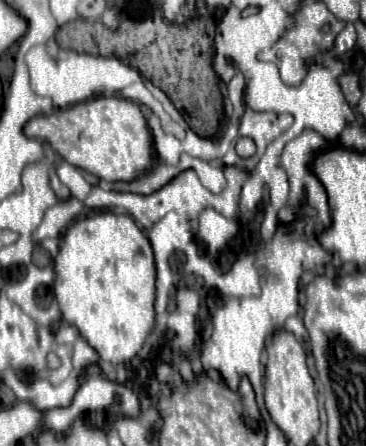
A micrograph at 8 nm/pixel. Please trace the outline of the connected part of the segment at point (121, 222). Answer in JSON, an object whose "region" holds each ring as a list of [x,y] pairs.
{"region":[[[94,212],[90,216],[76,218],[62,234],[58,256],[54,258],[56,280],[54,294],[60,312],[68,324],[74,324],[88,344],[100,354],[102,360],[110,360],[114,366],[124,364],[136,356],[154,326],[154,256],[148,238],[128,214]]]}

